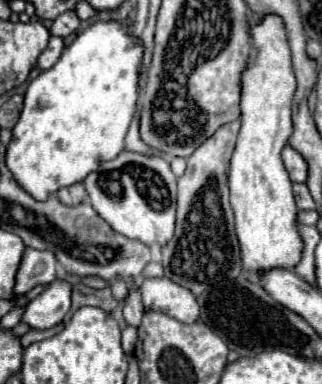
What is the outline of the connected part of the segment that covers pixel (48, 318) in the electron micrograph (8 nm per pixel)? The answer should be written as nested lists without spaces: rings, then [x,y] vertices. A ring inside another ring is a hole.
[[[53,280],[43,294],[31,300],[21,316],[21,322],[33,330],[47,330],[57,326],[71,306],[71,284],[65,280]]]

